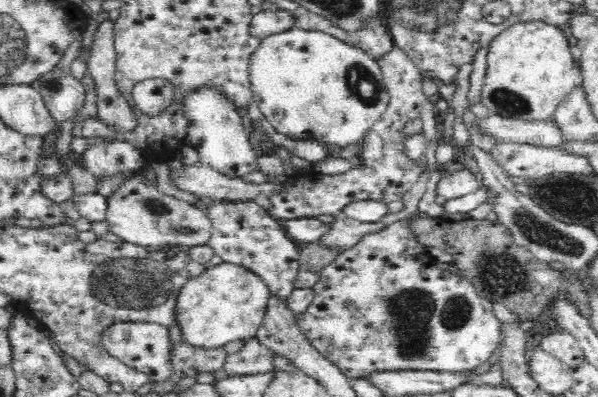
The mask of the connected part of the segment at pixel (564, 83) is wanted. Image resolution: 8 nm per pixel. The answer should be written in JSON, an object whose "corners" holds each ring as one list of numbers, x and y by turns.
{"corners":[[542,21,520,22,502,30,488,46,487,62,480,100,490,115,525,121,553,118,580,78,564,28]]}

